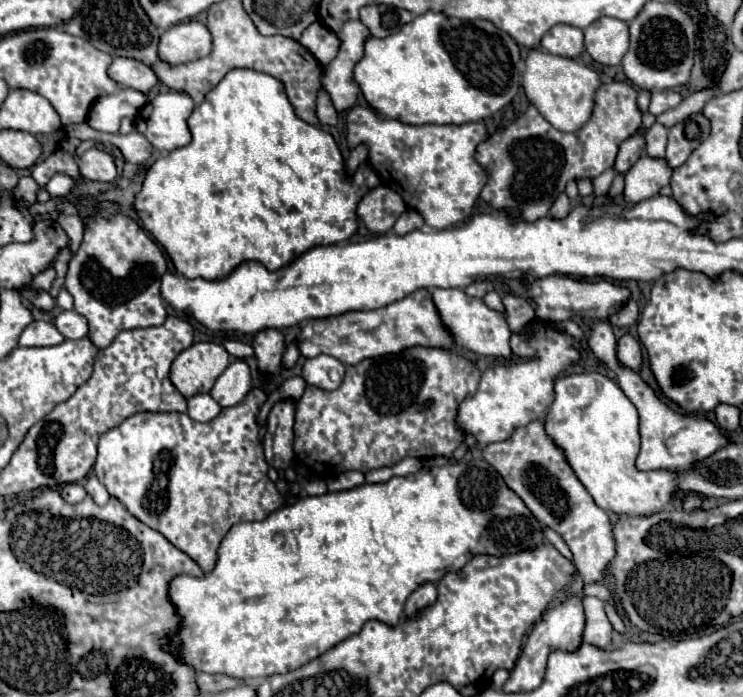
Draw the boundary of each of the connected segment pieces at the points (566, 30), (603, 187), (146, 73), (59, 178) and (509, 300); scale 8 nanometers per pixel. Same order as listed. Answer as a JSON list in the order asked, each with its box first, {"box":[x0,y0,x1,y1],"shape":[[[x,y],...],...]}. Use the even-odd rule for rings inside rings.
[{"box":[542,24,584,60],"shape":[[[556,24],[544,34],[542,48],[548,50],[550,54],[558,54],[558,56],[576,60],[576,58],[580,58],[582,50],[584,50],[584,34],[576,26]]]},{"box":[594,168,616,196],"shape":[[[608,168],[608,170],[604,170],[600,176],[596,176],[596,178],[594,178],[594,194],[596,194],[596,196],[606,194],[606,192],[610,190],[610,184],[612,184],[614,176],[616,176],[616,170],[614,170],[614,168]]]},{"box":[108,58,158,94],"shape":[[[114,58],[110,68],[108,68],[108,76],[126,88],[138,90],[142,94],[150,92],[158,80],[156,74],[152,72],[152,68],[148,68],[146,64],[140,64],[138,60],[124,60],[124,58]]]},{"box":[48,174,74,198],"shape":[[[54,174],[54,178],[48,182],[48,192],[52,194],[52,198],[60,198],[64,194],[68,194],[74,188],[74,178],[66,176],[66,174]]]},{"box":[504,294,536,332],"shape":[[[508,294],[508,296],[504,296],[504,308],[506,308],[506,314],[508,314],[508,326],[510,326],[512,332],[520,332],[530,322],[536,320],[534,308],[524,298]]]}]

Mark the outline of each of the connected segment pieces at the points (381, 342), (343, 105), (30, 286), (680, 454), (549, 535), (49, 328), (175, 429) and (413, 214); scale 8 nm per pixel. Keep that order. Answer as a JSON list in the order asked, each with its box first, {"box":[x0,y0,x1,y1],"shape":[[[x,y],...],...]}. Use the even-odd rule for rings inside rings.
[{"box":[298,290,450,366],"shape":[[[428,290],[412,292],[404,300],[396,300],[384,308],[364,310],[364,312],[346,312],[332,318],[310,320],[302,326],[298,334],[298,350],[304,358],[314,358],[318,354],[332,354],[346,366],[354,366],[372,356],[396,354],[404,348],[426,346],[426,348],[450,348],[448,336],[440,332],[440,316],[432,308],[432,296]]]},{"box":[322,20,370,112],"shape":[[[349,20],[338,32],[340,48],[332,62],[322,68],[322,88],[328,92],[332,106],[342,112],[356,104],[358,98],[358,84],[354,82],[352,70],[356,62],[364,56],[364,42],[370,36],[368,28],[360,20]]]},{"box":[20,268,56,292],"shape":[[[46,268],[44,272],[36,274],[28,284],[24,284],[20,290],[44,290],[44,292],[48,292],[52,282],[54,282],[54,276],[56,276],[54,268]]]},{"box":[616,366,726,472],"shape":[[[618,366],[616,368],[618,384],[624,390],[624,394],[632,400],[640,414],[640,434],[642,434],[642,448],[636,458],[636,468],[642,472],[648,470],[670,470],[670,472],[688,472],[696,462],[708,458],[722,446],[726,446],[726,438],[722,432],[704,418],[696,416],[684,416],[670,410],[664,402],[660,402],[654,394],[654,390],[630,368]]]},{"box":[543,527,573,561],"shape":[[[543,527],[543,532],[544,532],[544,536],[546,539],[550,540],[550,543],[566,558],[568,558],[568,560],[572,560],[573,561],[573,557],[572,557],[572,553],[569,549],[569,547],[567,546],[567,544],[564,542],[564,540],[562,539],[562,537],[556,533],[555,531],[553,531],[552,529],[548,528],[548,527]]]},{"box":[20,320,64,346],"shape":[[[34,320],[20,336],[20,346],[56,346],[62,342],[64,336],[56,330],[56,326],[44,320]]]},{"box":[94,388,296,572],"shape":[[[254,388],[240,404],[232,408],[222,408],[222,412],[210,422],[196,422],[188,414],[180,412],[134,414],[118,428],[112,428],[100,436],[94,474],[106,486],[106,490],[126,506],[132,516],[142,520],[146,526],[158,530],[176,548],[186,552],[204,572],[212,572],[216,564],[216,548],[220,546],[220,540],[226,536],[232,524],[238,524],[240,520],[264,520],[280,506],[296,502],[294,494],[288,492],[286,496],[282,496],[276,490],[274,482],[268,478],[260,426],[256,422],[258,410],[266,402],[266,398],[266,390]]]},{"box":[393,210,424,234],"shape":[[[406,210],[394,224],[393,230],[396,234],[412,232],[412,230],[424,228],[424,220],[416,210]]]}]

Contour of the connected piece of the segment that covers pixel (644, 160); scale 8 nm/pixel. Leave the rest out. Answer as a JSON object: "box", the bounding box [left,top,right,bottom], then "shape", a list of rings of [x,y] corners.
{"box":[624,156,672,204],"shape":[[[640,156],[638,162],[626,172],[624,200],[636,204],[636,200],[646,200],[648,196],[656,196],[664,186],[670,184],[672,168],[666,158]]]}

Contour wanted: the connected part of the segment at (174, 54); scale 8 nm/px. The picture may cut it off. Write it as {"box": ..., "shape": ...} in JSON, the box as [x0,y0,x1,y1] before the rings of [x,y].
{"box":[158,22,212,66],"shape":[[[182,22],[168,28],[160,36],[158,54],[160,60],[178,66],[208,56],[212,50],[212,38],[202,22]]]}

